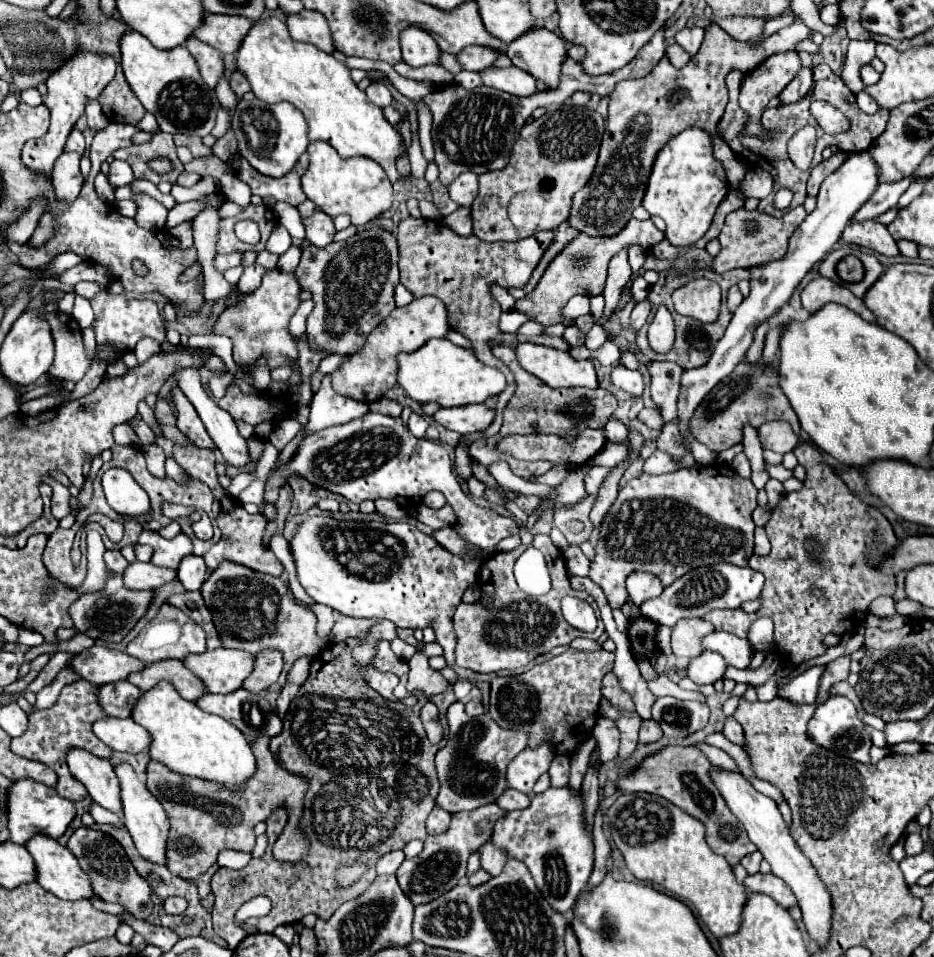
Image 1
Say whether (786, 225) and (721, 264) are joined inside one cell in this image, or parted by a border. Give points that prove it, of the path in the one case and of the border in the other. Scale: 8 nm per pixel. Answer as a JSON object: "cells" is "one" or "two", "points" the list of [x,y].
{"cells":"one","points":[[775,246]]}

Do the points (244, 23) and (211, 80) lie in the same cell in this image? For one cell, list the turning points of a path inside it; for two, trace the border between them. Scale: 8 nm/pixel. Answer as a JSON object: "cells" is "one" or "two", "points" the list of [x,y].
{"cells":"two","points":[[194,36],[199,41],[214,47],[224,55]]}

